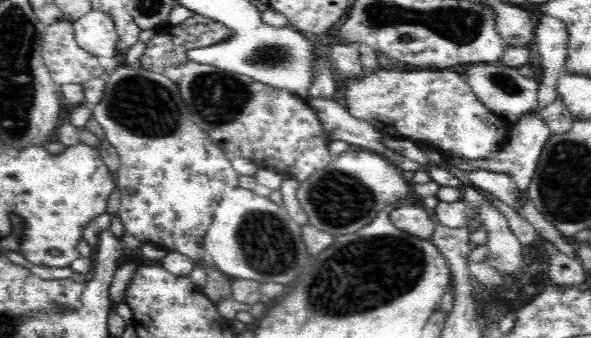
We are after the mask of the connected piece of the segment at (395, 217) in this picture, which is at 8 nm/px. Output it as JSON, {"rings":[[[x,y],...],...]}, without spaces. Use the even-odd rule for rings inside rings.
{"rings":[[[403,201],[390,208],[390,220],[398,229],[428,240],[434,233],[434,221],[428,211],[419,204],[404,204]]]}

